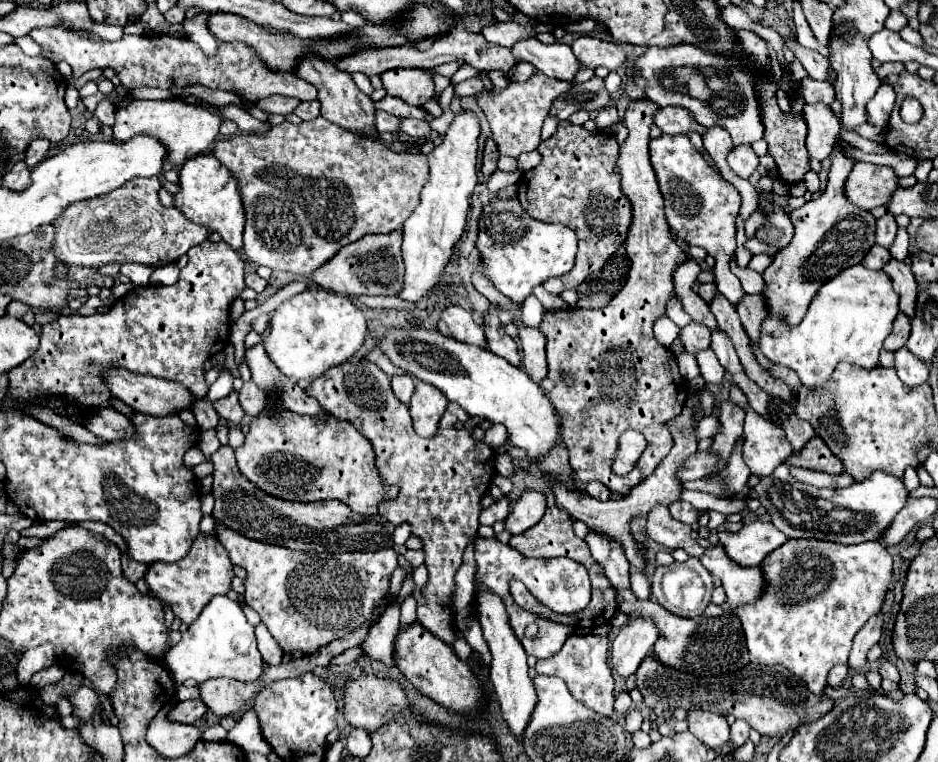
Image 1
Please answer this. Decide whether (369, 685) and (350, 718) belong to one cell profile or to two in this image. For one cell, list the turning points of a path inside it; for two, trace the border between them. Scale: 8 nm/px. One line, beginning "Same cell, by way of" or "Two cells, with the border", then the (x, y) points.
Same cell, by way of (353, 701)

